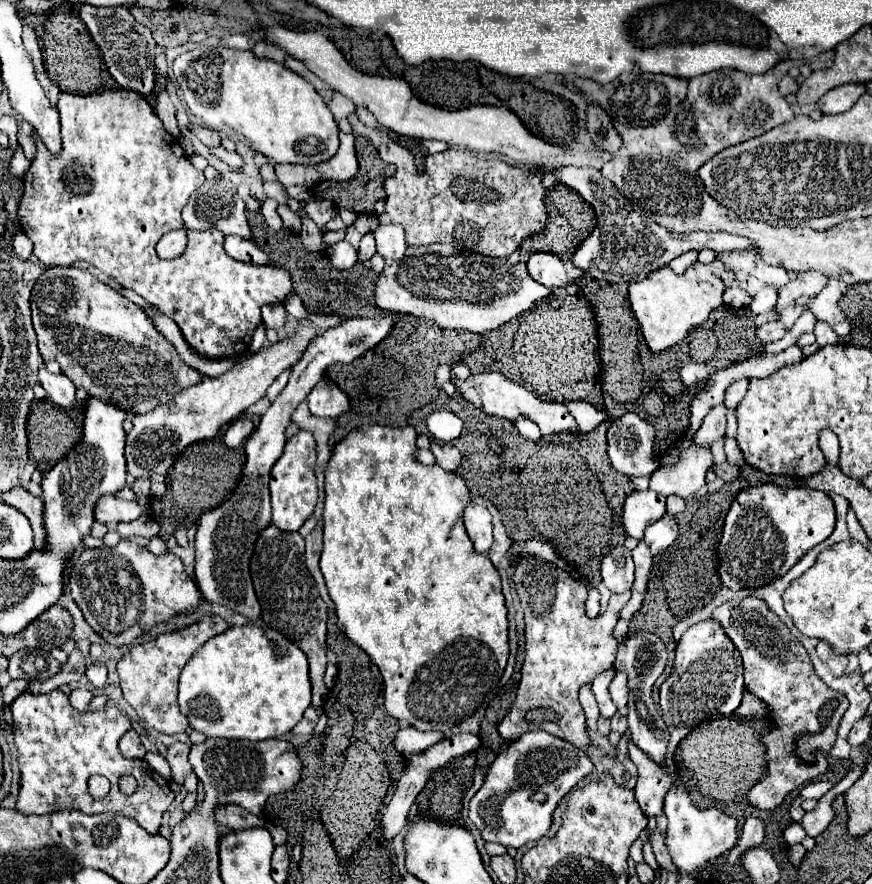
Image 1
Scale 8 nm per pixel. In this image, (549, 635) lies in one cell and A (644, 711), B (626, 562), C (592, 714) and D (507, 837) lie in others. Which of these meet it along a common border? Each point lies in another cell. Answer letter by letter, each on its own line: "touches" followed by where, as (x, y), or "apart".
A: touches (616, 655)
B: touches (621, 592)
C: touches (582, 706)
D: touches (548, 733)

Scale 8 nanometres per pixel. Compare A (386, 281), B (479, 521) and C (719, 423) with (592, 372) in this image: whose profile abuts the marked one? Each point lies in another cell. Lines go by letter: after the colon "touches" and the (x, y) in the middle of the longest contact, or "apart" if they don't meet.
A: touches (529, 308)
B: apart
C: apart

